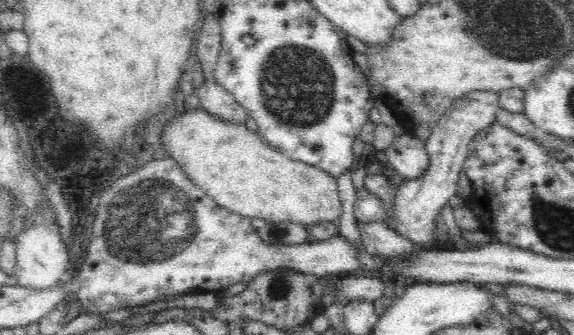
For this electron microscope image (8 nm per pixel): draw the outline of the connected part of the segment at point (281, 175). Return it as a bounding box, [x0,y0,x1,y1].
[161,106,342,230]

